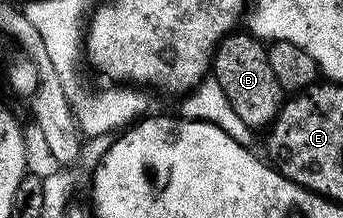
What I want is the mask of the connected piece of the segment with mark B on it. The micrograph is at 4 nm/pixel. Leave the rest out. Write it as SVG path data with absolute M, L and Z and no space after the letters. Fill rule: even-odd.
M232 31L223 38L219 48L215 51L215 60L213 62L213 79L225 91L229 103L233 103L233 111L246 125L250 121L263 121L267 124L269 117L275 117L271 113L271 99L285 99L285 91L281 83L277 83L277 75L273 75L273 67L269 67L269 55L267 54L267 45L254 37L249 31Z

